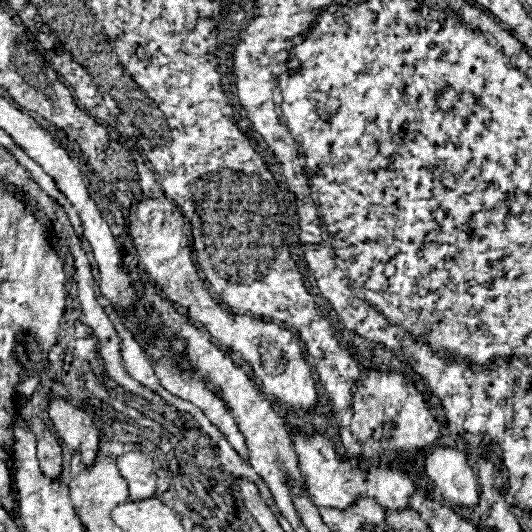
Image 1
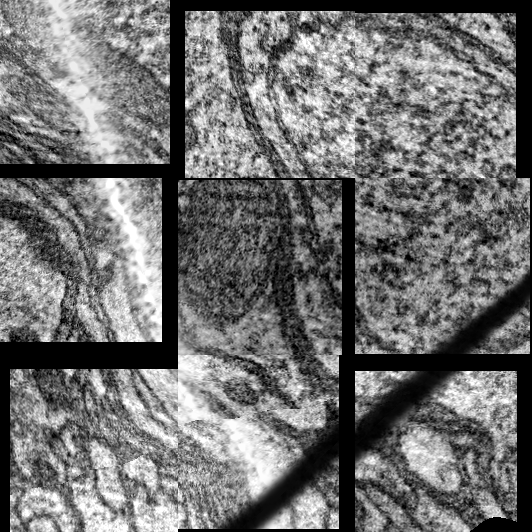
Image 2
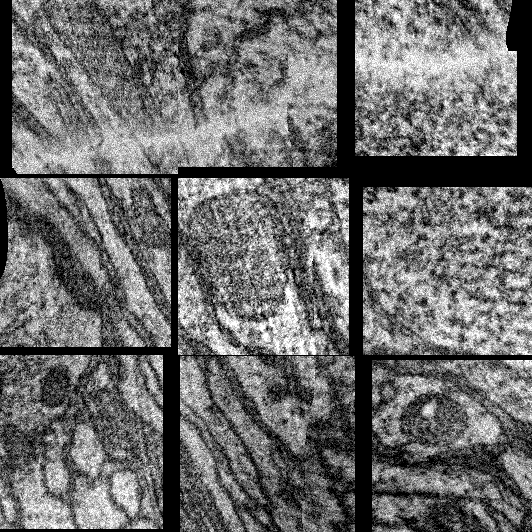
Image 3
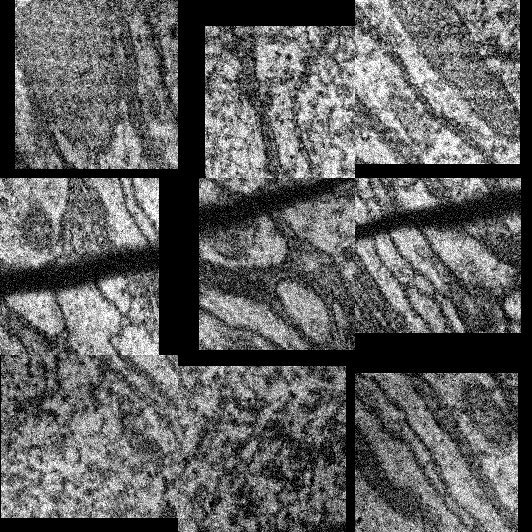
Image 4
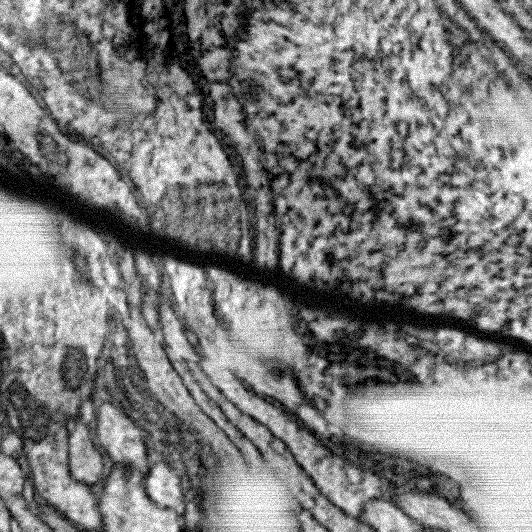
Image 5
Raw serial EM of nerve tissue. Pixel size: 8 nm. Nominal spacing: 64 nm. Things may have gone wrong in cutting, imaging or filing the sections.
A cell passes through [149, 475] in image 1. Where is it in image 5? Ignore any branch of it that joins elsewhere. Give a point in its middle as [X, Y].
[164, 488]

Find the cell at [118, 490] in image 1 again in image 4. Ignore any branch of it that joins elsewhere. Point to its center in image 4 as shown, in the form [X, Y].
[89, 321]

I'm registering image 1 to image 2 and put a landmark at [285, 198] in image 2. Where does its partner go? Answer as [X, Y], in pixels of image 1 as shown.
[290, 195]

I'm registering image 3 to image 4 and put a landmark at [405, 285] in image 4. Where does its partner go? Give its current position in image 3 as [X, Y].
[241, 515]

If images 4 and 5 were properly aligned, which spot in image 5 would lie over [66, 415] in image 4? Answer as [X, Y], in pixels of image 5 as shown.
[404, 62]

